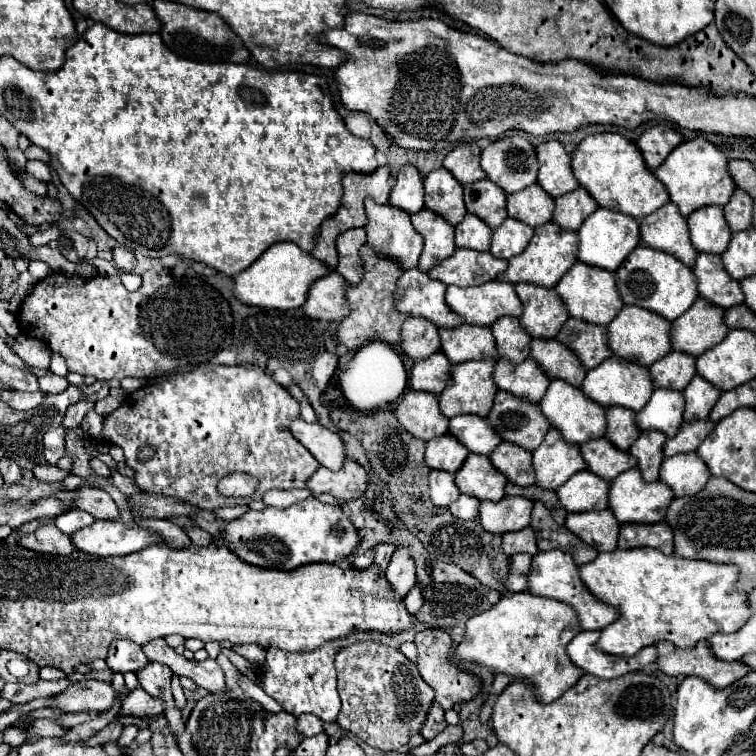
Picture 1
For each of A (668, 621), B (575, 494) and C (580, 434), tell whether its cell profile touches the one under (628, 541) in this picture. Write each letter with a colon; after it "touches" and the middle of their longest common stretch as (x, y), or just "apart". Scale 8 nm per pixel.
A: touches (647, 546)
B: apart
C: apart

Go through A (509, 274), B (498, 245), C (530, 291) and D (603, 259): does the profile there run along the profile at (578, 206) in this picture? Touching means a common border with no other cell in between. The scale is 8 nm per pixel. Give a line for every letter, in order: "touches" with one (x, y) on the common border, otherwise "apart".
A: touches (563, 228)
B: apart
C: apart
D: touches (586, 218)

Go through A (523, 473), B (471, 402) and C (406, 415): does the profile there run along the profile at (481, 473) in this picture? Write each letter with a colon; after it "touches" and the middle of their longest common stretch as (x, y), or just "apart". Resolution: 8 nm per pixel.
A: touches (497, 468)
B: apart
C: apart

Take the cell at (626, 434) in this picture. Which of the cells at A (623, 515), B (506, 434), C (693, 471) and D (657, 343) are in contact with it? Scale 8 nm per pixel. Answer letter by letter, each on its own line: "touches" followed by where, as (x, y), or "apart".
A: apart
B: apart
C: apart
D: apart

